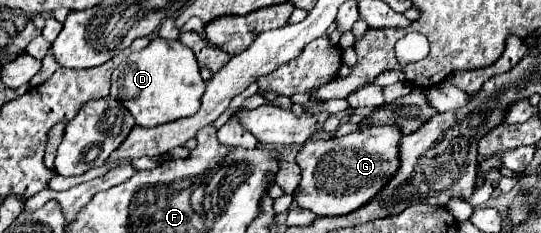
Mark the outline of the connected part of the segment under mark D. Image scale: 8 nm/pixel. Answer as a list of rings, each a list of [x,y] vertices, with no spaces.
[[[153,38],[141,52],[129,54],[111,78],[111,98],[123,102],[123,106],[135,116],[135,122],[143,128],[153,128],[195,114],[201,106],[203,90],[205,82],[199,76],[193,50],[177,40],[163,38]]]

